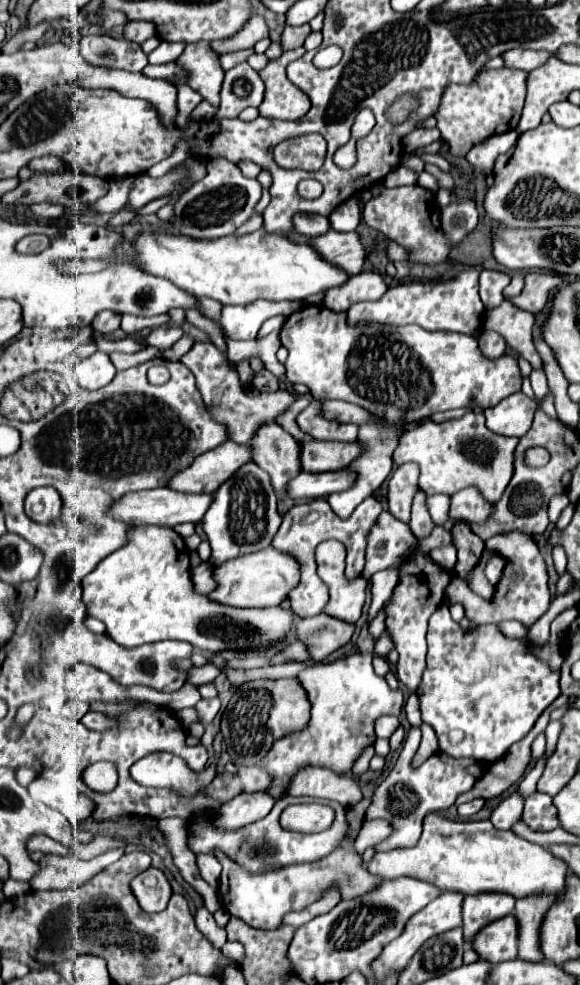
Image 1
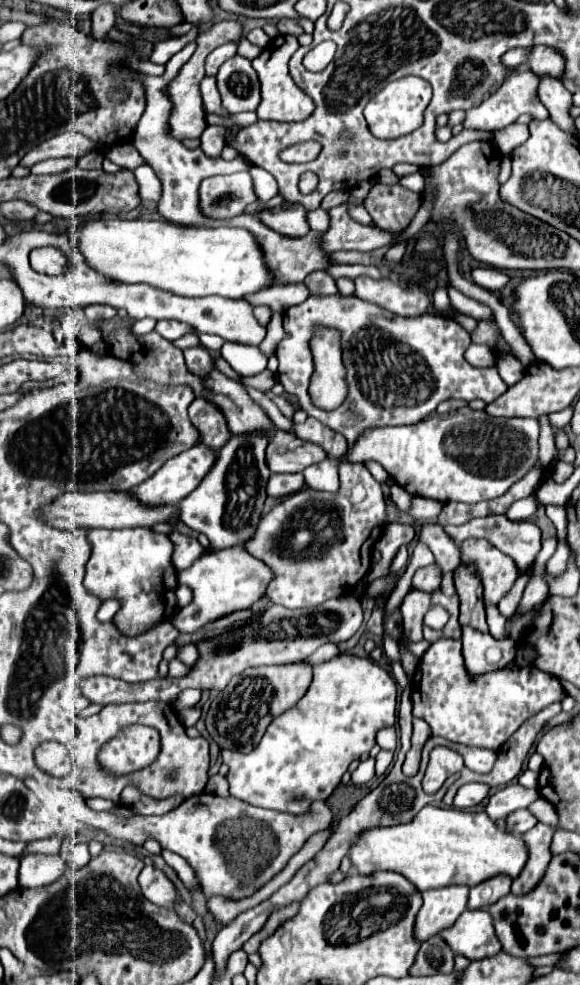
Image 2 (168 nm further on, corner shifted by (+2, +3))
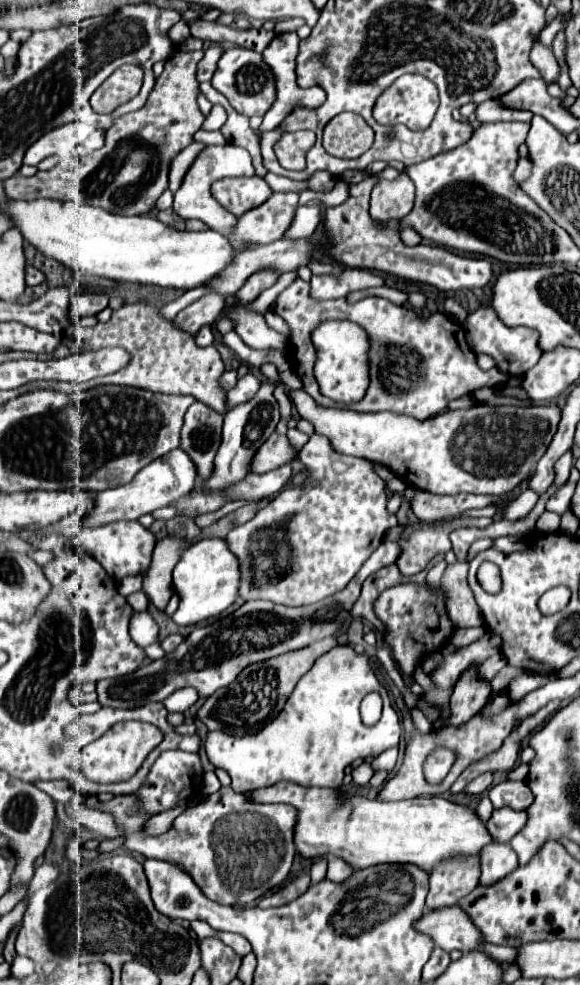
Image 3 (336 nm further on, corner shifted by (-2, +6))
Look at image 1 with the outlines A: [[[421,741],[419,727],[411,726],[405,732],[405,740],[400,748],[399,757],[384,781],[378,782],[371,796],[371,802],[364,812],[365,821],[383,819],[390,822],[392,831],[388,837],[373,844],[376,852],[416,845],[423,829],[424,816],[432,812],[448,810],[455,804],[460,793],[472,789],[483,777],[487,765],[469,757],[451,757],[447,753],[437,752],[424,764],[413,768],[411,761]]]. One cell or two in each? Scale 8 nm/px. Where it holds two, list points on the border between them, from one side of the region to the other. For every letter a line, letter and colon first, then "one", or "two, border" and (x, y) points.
A: one

